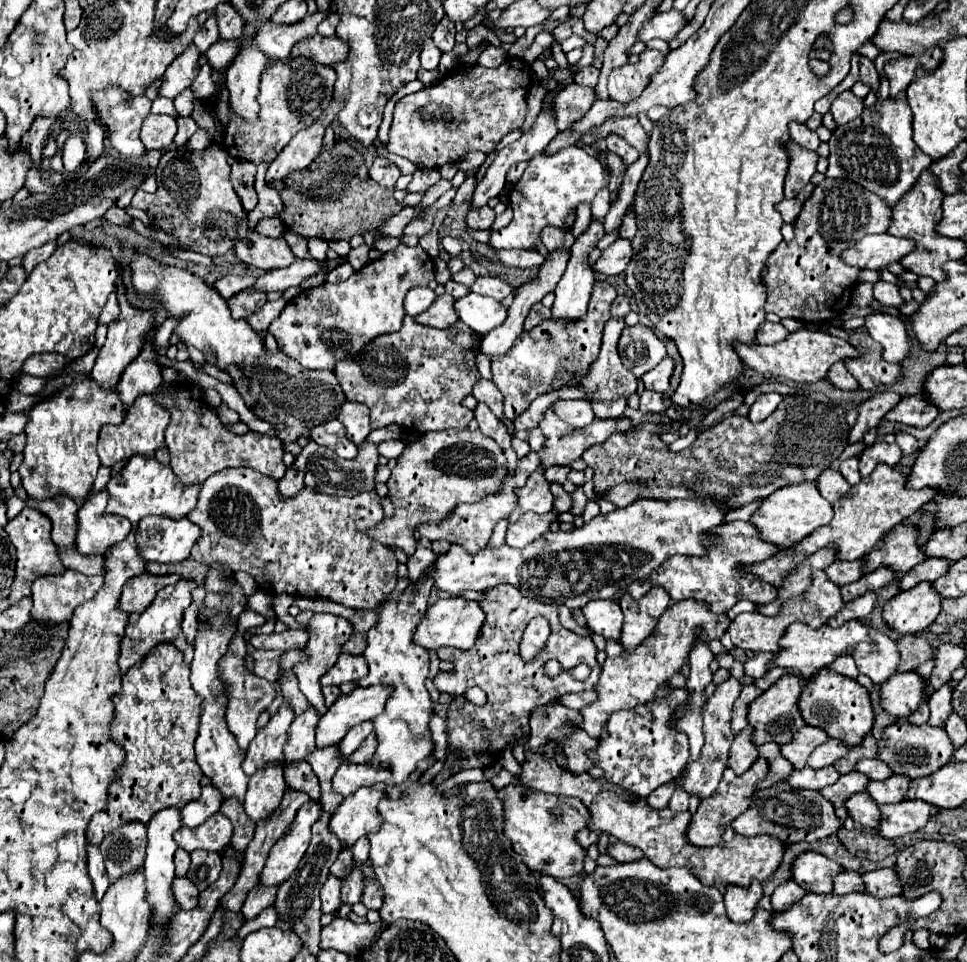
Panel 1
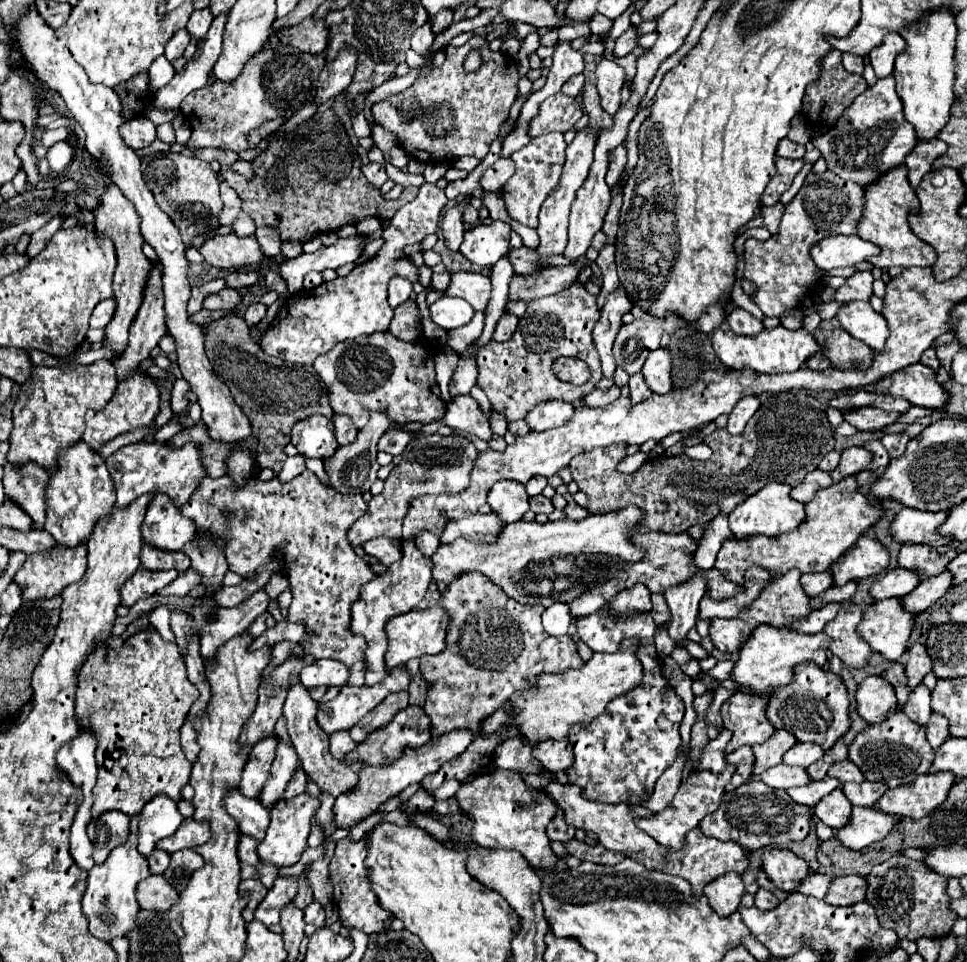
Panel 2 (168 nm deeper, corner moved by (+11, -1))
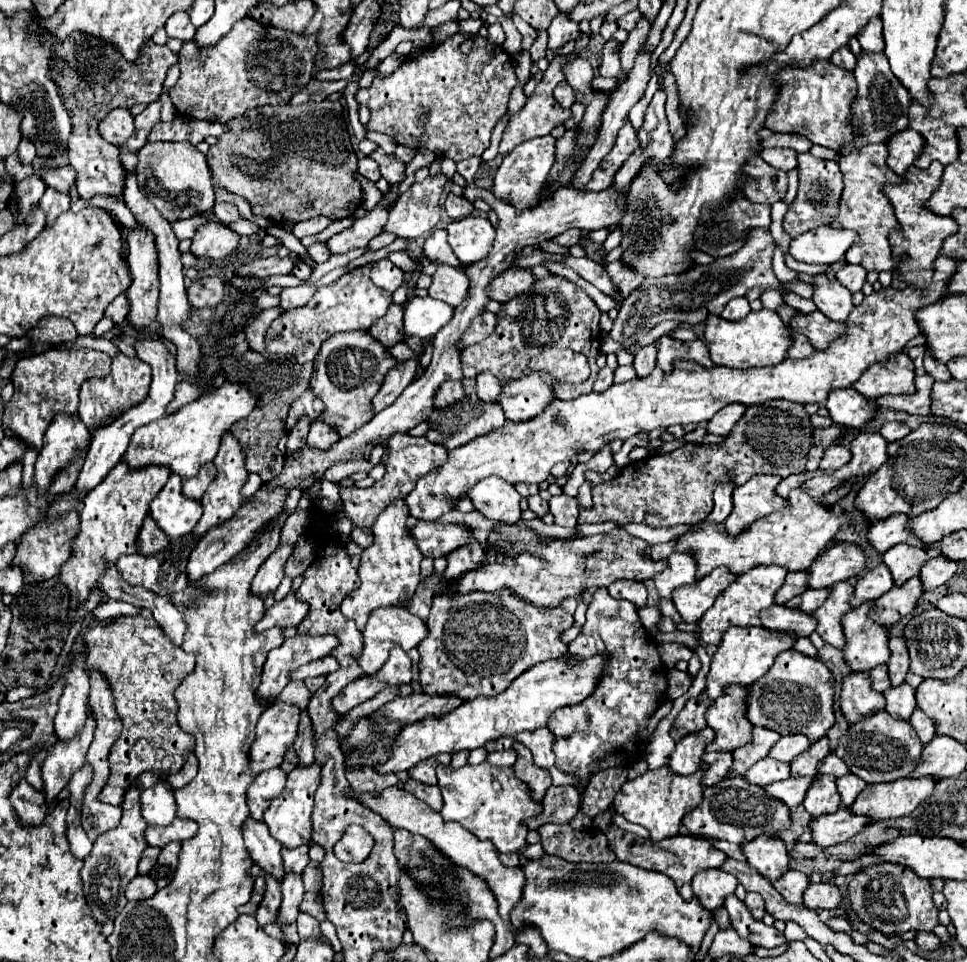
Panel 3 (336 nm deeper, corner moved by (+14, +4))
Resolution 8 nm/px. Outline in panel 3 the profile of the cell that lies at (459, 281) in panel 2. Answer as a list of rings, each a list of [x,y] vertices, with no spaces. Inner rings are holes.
[[[440,266],[432,274],[432,286],[428,288],[428,294],[456,308],[460,302],[466,300],[468,288],[470,288],[470,280],[462,270]]]

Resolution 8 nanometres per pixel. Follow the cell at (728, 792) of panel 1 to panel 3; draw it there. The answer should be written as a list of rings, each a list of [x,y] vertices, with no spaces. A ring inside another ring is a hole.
[[[664,766],[660,770],[646,772],[644,776],[636,778],[636,780],[628,780],[614,798],[616,812],[622,814],[628,822],[644,826],[650,832],[652,842],[660,842],[662,838],[676,836],[680,832],[682,818],[688,812],[692,812],[696,806],[702,804],[702,794],[704,794],[702,776],[704,776],[704,772],[706,770],[702,768],[694,774],[680,776],[680,774],[674,774],[668,766]]]

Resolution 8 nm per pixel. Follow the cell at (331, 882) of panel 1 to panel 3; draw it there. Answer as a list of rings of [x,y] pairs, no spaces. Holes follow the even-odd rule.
[[[300,912],[298,914],[298,934],[300,934],[300,938],[318,938],[318,936],[322,936],[318,920],[314,916],[306,914],[306,912]]]

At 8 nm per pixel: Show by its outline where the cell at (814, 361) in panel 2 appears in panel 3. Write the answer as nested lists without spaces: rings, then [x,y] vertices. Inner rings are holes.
[[[794,334],[794,346],[790,348],[790,358],[800,360],[800,358],[810,358],[812,354],[816,354],[814,346],[808,342],[808,338],[802,338],[798,334]]]

